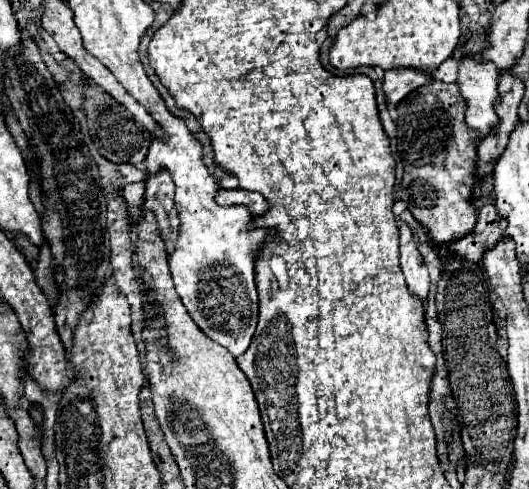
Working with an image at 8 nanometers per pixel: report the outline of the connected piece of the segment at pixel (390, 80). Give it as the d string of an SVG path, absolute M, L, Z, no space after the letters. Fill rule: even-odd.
M399 70L399 74L385 72L383 78L383 94L387 102L397 106L409 92L427 84L431 78L423 78L423 74L415 74L415 70Z

